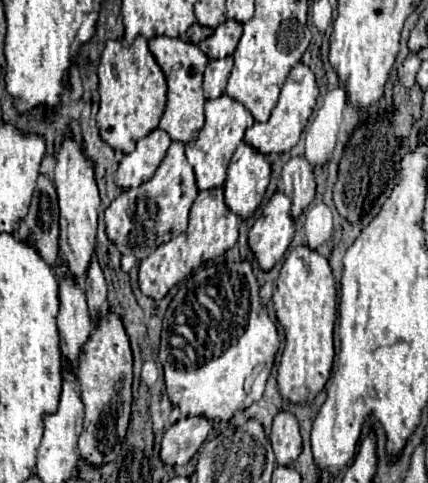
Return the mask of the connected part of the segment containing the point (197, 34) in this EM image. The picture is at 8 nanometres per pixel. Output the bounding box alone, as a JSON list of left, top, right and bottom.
[190,22,214,44]

